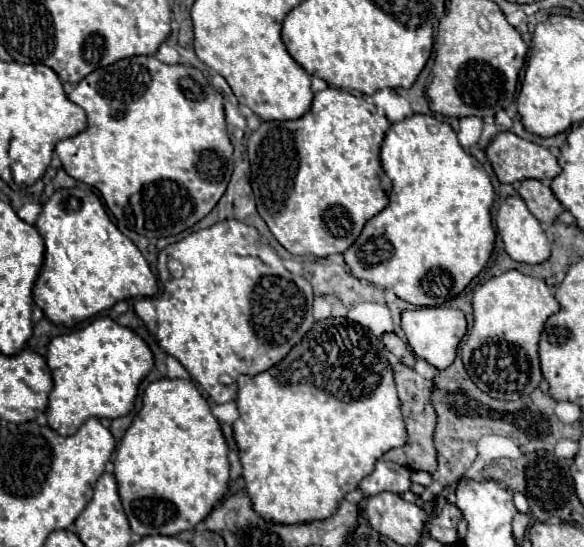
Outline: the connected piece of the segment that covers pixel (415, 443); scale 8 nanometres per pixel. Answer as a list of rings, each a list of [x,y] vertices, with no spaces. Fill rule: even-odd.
[[[394,363],[392,367],[394,367],[394,381],[398,387],[398,397],[402,403],[402,413],[404,413],[404,421],[406,421],[406,429],[408,429],[408,441],[402,447],[390,449],[388,453],[384,453],[382,459],[404,465],[410,471],[434,473],[436,471],[436,447],[434,447],[434,455],[432,455],[432,441],[434,441],[436,411],[430,403],[430,397],[434,393],[434,383],[420,377],[412,367],[406,367],[402,363]]]

